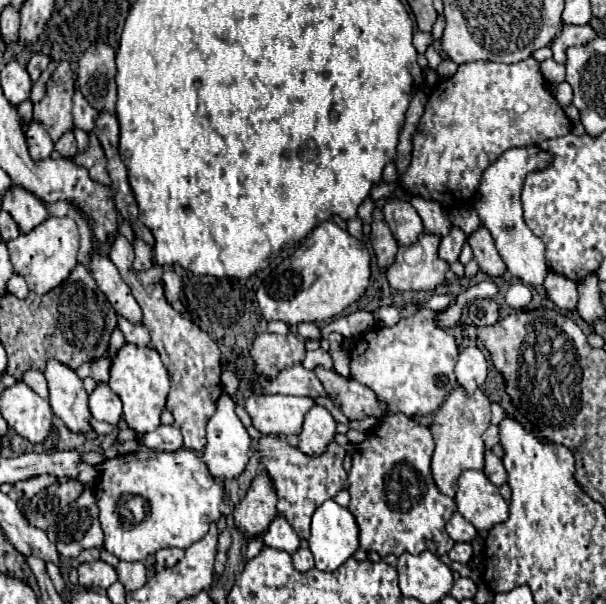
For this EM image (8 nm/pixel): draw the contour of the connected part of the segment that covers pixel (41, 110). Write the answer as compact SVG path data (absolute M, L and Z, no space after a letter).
M60 62L56 68L60 80L50 80L46 96L40 104L34 104L34 120L42 122L56 142L64 132L72 130L72 94L74 94L74 72L70 62Z

